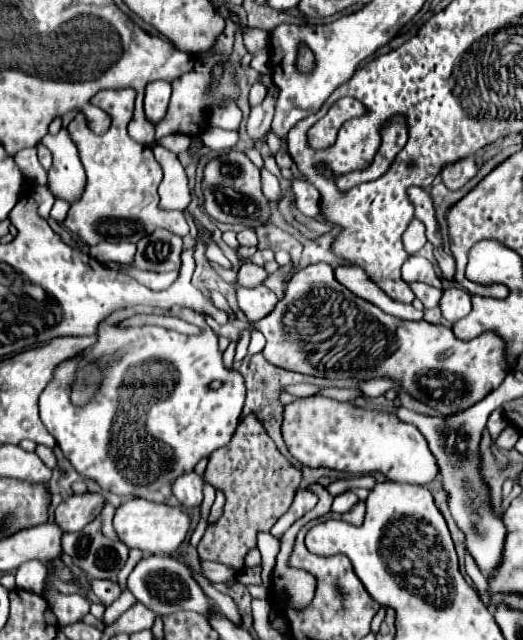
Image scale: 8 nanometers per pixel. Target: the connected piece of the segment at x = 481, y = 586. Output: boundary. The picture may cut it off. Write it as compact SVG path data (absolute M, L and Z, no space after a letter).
M467 550L465 553L465 569L467 574L470 576L473 583L475 584L475 588L478 591L482 602L484 603L484 605L486 605L487 609L493 613L494 611L492 610L490 605L490 599L492 598L492 596L488 593L487 579L482 574L476 562Z

